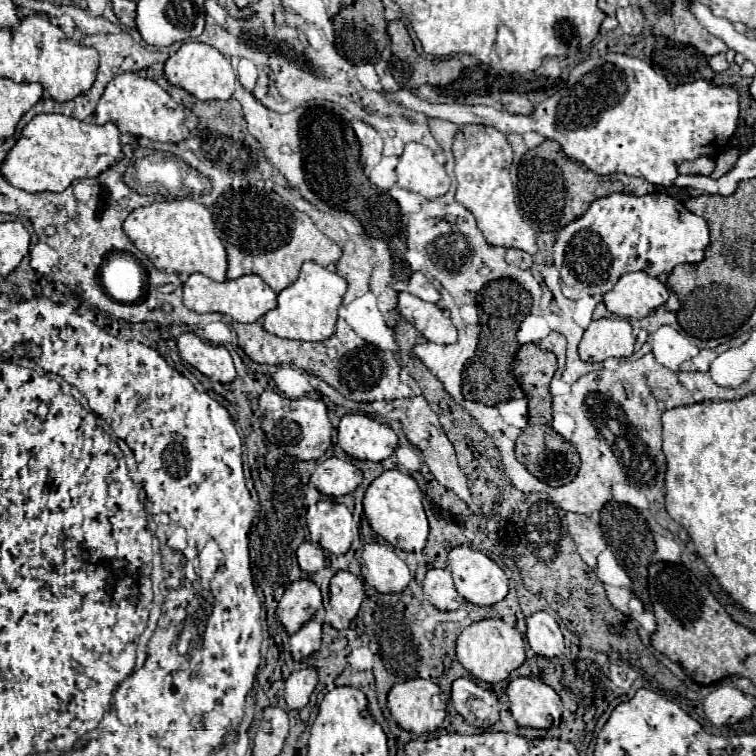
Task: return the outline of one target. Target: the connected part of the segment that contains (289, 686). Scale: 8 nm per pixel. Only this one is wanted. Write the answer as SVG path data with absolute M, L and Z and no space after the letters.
M313 666L293 672L285 680L285 702L293 710L301 710L307 706L313 690L317 686L317 670Z

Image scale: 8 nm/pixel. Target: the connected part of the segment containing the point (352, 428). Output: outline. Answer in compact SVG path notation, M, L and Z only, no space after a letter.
M345 414L337 426L339 446L357 460L381 462L397 448L397 434L367 414Z

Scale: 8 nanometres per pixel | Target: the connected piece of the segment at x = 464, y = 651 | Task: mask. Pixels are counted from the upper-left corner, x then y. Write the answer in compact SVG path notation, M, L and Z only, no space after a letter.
M491 618L475 622L467 626L457 638L457 660L481 682L495 684L507 680L507 676L525 662L523 634L517 628L505 624L503 620Z

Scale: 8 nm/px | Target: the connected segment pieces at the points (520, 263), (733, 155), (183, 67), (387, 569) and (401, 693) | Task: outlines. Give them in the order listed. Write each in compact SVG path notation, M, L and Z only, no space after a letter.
M509 248L507 250L507 262L517 266L517 268L529 268L533 264L533 256L523 252L523 250L515 250L515 248Z
M731 148L731 150L727 150L727 152L723 152L721 156L717 156L717 160L715 160L715 170L713 170L713 178L717 180L717 178L721 178L723 174L727 174L729 170L733 170L733 166L737 164L737 160L739 160L739 156L741 156L741 150L739 148Z
M185 42L167 62L165 62L165 76L169 84L185 88L197 100L229 100L235 92L237 74L231 62L217 52L215 48L201 44L201 42Z
M371 542L363 546L363 580L381 594L403 592L411 580L407 564L387 546Z
M423 678L395 684L387 696L393 720L417 736L433 734L445 720L445 694L441 688Z

